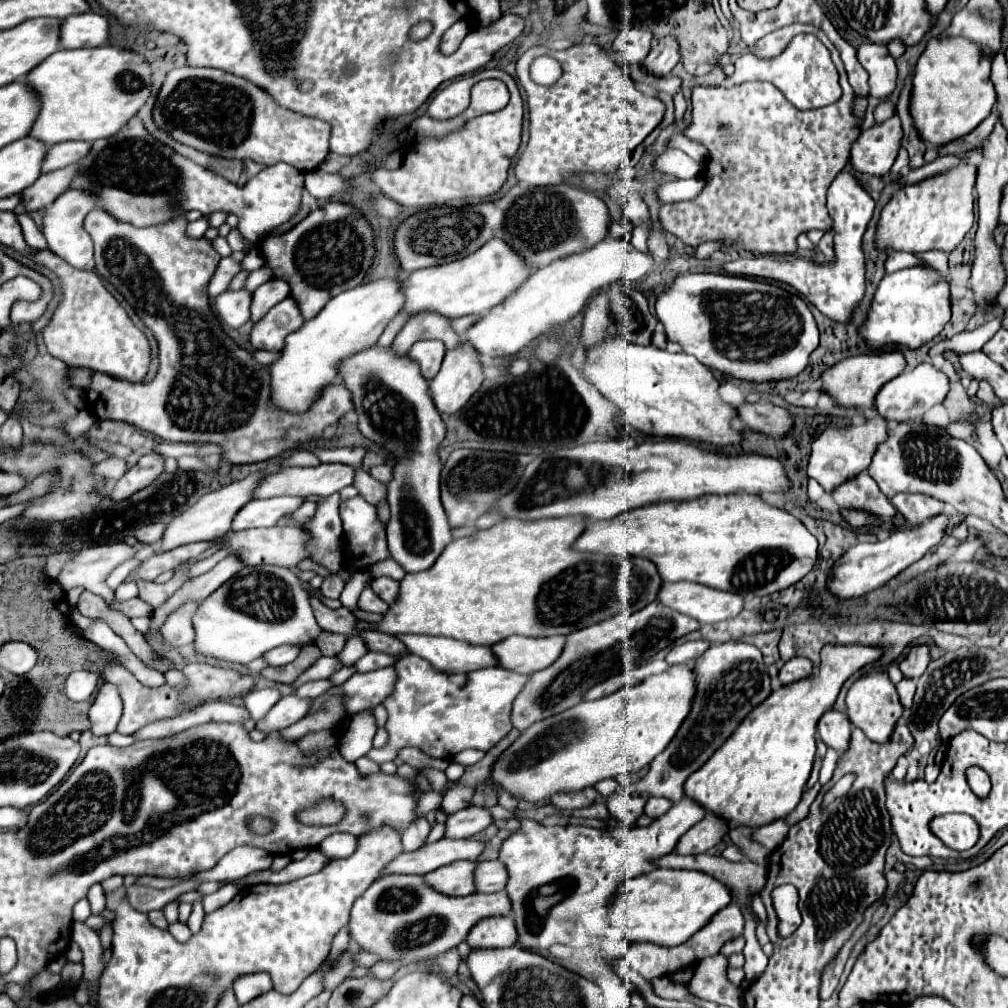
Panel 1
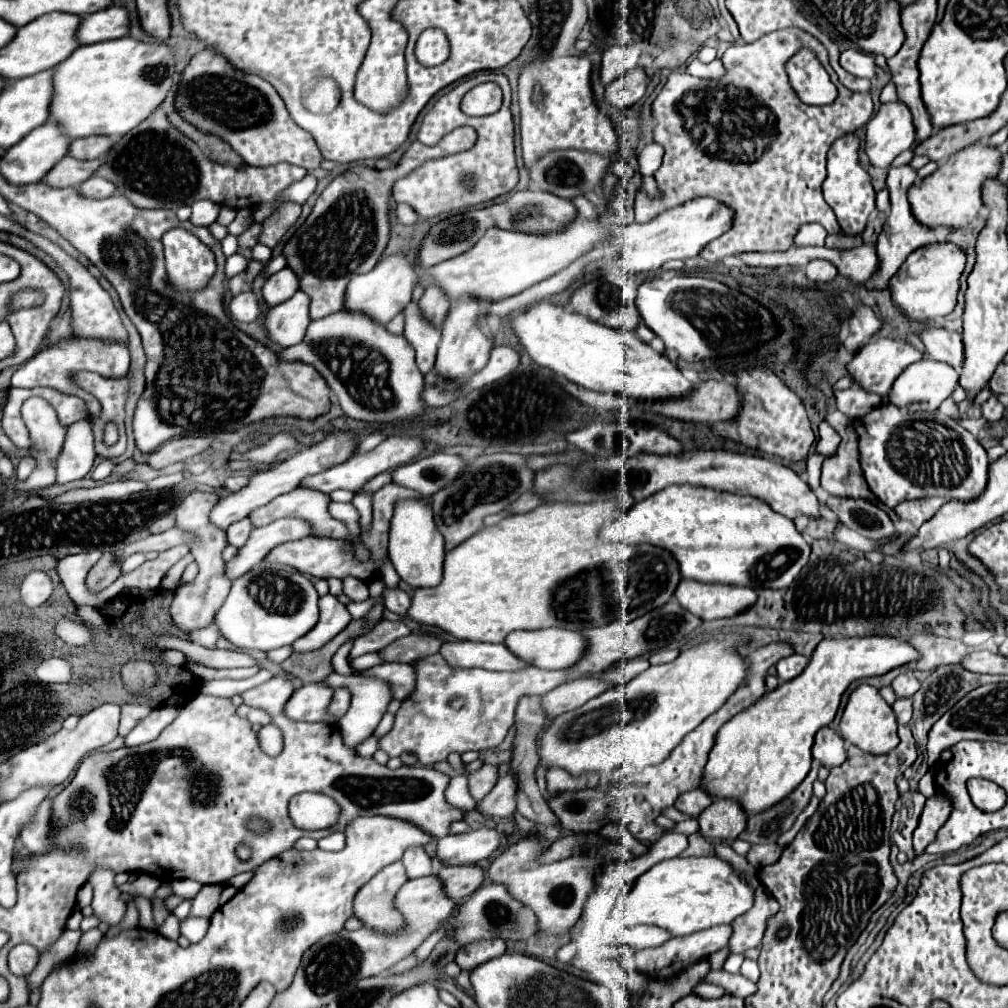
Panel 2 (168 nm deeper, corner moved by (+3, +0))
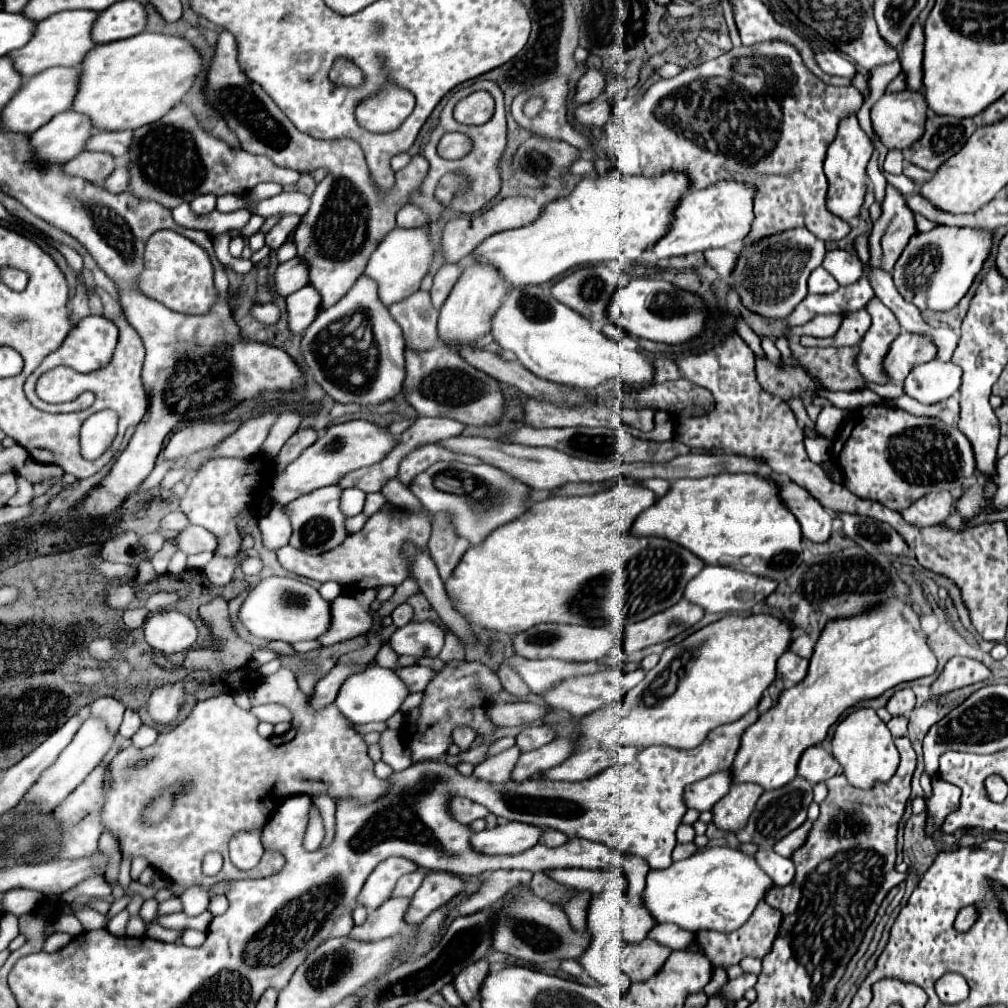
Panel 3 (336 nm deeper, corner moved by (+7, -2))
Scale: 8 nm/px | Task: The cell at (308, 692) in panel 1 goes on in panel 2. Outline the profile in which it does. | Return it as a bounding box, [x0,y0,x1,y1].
[325,673,393,747]

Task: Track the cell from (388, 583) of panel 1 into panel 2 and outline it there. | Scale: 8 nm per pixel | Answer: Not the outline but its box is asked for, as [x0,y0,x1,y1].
[383,589,411,615]

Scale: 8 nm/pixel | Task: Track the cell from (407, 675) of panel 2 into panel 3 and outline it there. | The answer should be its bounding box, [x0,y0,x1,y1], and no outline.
[393,665,433,693]

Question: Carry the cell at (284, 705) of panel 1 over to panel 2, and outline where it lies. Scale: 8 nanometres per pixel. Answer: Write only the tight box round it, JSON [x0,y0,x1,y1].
[285,683,335,723]

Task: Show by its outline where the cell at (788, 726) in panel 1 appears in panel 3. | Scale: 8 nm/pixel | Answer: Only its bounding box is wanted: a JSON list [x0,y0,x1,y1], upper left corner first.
[729,599,937,791]

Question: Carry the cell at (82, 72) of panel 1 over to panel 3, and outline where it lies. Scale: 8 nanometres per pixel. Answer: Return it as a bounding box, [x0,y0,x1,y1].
[71,31,201,131]

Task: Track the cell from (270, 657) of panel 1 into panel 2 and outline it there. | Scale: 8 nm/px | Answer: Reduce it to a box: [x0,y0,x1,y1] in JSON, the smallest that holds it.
[293,595,351,653]

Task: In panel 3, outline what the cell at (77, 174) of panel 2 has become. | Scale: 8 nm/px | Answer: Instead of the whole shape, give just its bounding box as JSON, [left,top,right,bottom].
[63,153,115,183]

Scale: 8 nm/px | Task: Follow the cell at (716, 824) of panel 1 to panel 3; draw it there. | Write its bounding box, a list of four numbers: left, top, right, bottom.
[711,783,763,833]

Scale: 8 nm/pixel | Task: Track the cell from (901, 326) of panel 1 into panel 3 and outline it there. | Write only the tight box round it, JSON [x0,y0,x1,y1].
[893,225,991,311]

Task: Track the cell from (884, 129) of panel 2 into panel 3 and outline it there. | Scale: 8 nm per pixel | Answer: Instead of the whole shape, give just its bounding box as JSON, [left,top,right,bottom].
[871,93,925,151]

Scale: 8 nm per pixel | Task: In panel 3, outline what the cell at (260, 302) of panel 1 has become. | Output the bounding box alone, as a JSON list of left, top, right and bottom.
[275,257,309,297]

